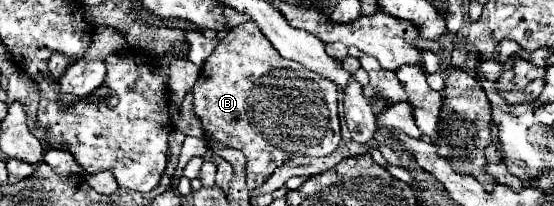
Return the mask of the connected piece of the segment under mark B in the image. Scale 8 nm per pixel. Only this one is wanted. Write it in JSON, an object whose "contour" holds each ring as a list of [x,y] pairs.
{"contour":[[[254,21],[240,23],[228,31],[228,35],[218,43],[214,53],[202,65],[200,77],[192,87],[194,111],[202,121],[202,129],[212,143],[222,143],[232,149],[240,149],[246,155],[248,165],[248,189],[260,187],[276,167],[294,157],[324,157],[330,155],[340,143],[340,121],[338,121],[338,89],[334,83],[318,77],[296,61],[280,57],[270,45],[264,33]]]}

